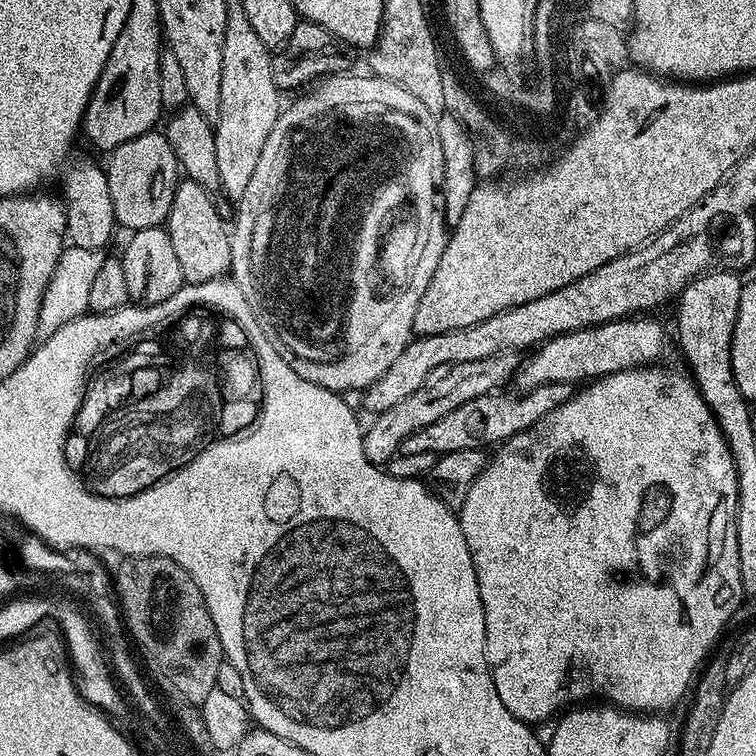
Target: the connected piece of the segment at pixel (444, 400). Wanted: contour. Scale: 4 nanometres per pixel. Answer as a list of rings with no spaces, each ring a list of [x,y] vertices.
[[[509,350],[470,362],[443,364],[430,370],[430,374],[424,379],[422,386],[418,386],[418,390],[414,390],[414,394],[410,394],[410,398],[402,398],[402,402],[398,402],[398,406],[390,406],[390,410],[379,413],[373,419],[376,421],[369,428],[367,425],[363,429],[366,458],[371,464],[387,465],[387,460],[395,452],[399,453],[403,449],[404,440],[408,436],[430,426],[430,422],[438,422],[438,418],[450,414],[450,410],[458,410],[458,406],[462,406],[474,398],[491,396],[497,390],[503,389],[500,388],[503,384],[511,385],[521,363],[521,353]]]

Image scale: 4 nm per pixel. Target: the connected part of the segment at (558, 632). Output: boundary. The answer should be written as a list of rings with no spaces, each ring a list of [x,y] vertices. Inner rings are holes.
[[[660,367],[627,368],[621,372],[601,376],[585,383],[580,388],[584,388],[581,392],[579,389],[566,403],[555,408],[550,414],[546,414],[546,418],[542,418],[543,425],[538,421],[541,428],[536,428],[535,434],[525,430],[504,441],[502,447],[497,451],[501,452],[493,460],[491,457],[485,463],[484,468],[478,474],[478,478],[470,486],[470,494],[466,494],[466,502],[458,510],[462,534],[466,538],[466,546],[472,551],[476,581],[478,582],[478,590],[484,607],[484,654],[488,657],[488,667],[492,673],[492,681],[498,690],[498,698],[502,698],[502,706],[506,706],[506,710],[510,710],[510,714],[514,714],[514,718],[524,721],[529,726],[537,726],[536,724],[542,723],[543,720],[550,719],[564,703],[572,706],[577,703],[575,700],[584,700],[587,696],[605,696],[603,698],[605,701],[611,702],[620,709],[631,710],[637,714],[663,713],[663,708],[668,708],[671,704],[676,704],[683,698],[684,691],[686,691],[686,696],[702,661],[709,655],[708,647],[715,642],[716,635],[724,628],[724,623],[735,614],[736,607],[739,606],[740,600],[742,601],[744,596],[742,578],[738,570],[738,538],[736,537],[738,474],[734,466],[734,458],[728,449],[727,440],[721,434],[715,418],[712,417],[712,411],[708,409],[708,403],[700,397],[699,387],[687,375],[685,375],[686,377],[679,376],[676,372],[667,372],[666,369]],[[560,444],[584,444],[584,476],[544,476],[544,468],[552,468],[552,452],[560,452]]]

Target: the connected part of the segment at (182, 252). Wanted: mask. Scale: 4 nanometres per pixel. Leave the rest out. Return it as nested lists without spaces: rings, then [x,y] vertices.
[[[185,179],[177,183],[172,208],[168,212],[166,227],[170,242],[174,242],[174,254],[178,257],[178,266],[189,284],[201,284],[221,279],[229,271],[230,240],[229,229],[224,229],[224,220],[212,201],[213,193],[198,186],[194,181]]]

